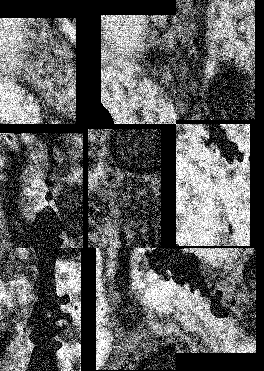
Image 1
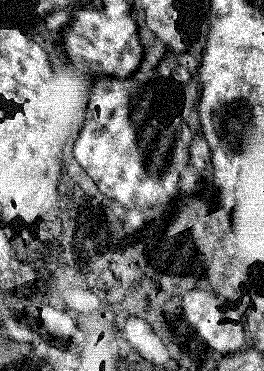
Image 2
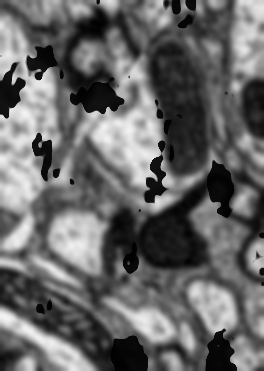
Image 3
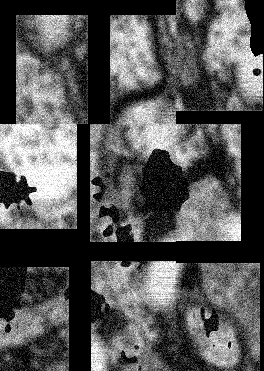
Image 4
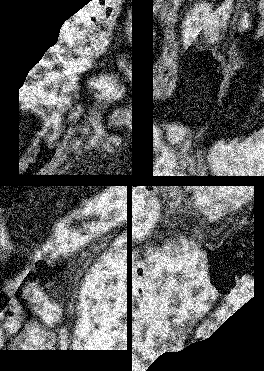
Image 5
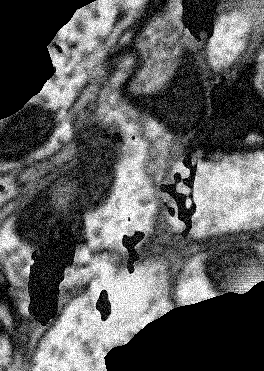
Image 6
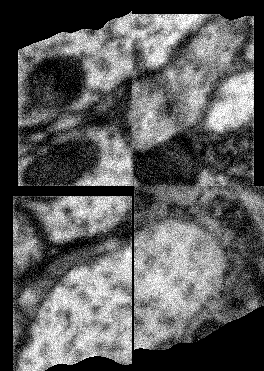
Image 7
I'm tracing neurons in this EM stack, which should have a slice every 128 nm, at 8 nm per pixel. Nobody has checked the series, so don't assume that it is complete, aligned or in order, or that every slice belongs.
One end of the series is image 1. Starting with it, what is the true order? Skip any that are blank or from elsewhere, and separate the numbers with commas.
1, 7, 4, 2, 3, 5, 6

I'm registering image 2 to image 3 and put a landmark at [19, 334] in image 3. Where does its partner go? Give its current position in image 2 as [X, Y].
[24, 358]

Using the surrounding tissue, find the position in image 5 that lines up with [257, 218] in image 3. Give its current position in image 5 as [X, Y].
[112, 73]

